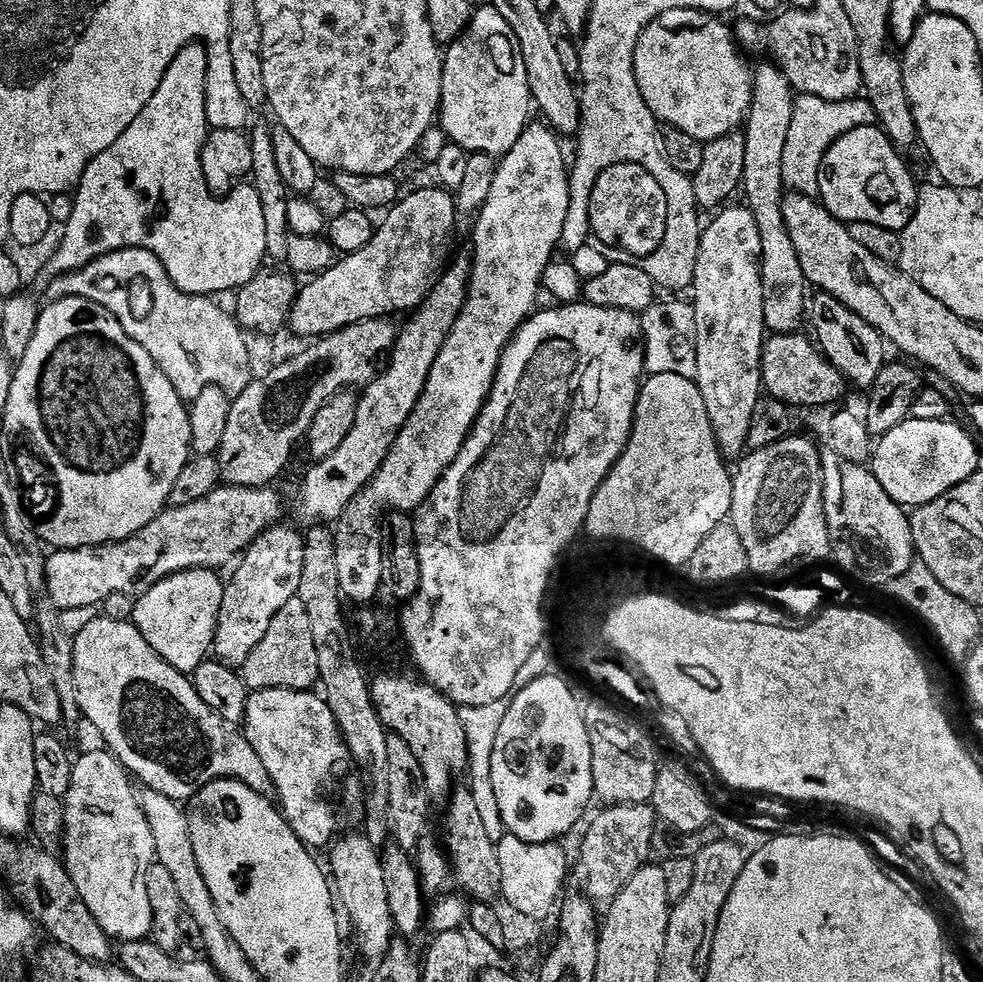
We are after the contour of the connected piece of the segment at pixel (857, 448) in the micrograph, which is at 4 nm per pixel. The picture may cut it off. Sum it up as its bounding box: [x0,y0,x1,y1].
[749,398,874,466]

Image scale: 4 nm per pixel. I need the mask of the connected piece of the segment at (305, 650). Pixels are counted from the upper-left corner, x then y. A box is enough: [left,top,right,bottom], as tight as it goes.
[242,598,320,692]

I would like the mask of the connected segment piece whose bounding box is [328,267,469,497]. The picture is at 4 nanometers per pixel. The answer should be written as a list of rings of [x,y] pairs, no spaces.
[[[451,268],[436,281],[431,294],[415,311],[416,318],[399,329],[386,370],[363,389],[348,440],[342,442],[332,454],[332,464],[336,464],[336,468],[328,472],[328,484],[345,488],[348,496],[355,497],[379,468],[381,460],[396,440],[396,433],[416,408],[426,378],[436,359],[443,353],[444,343],[463,310],[469,294],[469,277],[463,271],[460,273],[458,269]]]

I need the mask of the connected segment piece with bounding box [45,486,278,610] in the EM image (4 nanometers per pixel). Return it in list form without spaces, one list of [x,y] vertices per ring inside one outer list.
[[[219,486],[212,493],[189,505],[165,508],[145,528],[125,540],[116,541],[115,544],[97,544],[95,548],[53,551],[47,557],[45,566],[46,592],[52,595],[51,607],[56,610],[75,610],[80,607],[103,605],[103,600],[108,600],[111,596],[136,598],[141,592],[150,590],[150,586],[162,582],[162,578],[170,578],[191,568],[216,570],[221,567],[219,564],[224,564],[227,560],[235,561],[263,532],[273,526],[268,521],[268,516],[278,516],[272,508],[272,503],[278,499],[278,496],[276,492],[271,492],[272,490],[268,486],[255,488]]]

